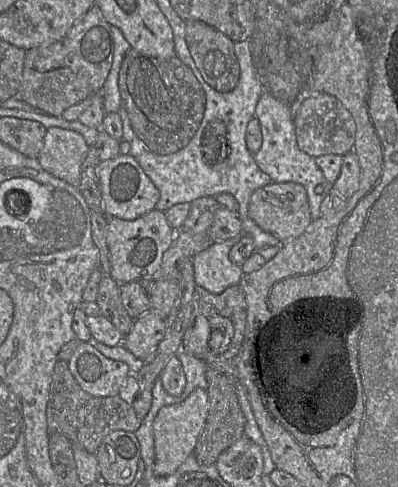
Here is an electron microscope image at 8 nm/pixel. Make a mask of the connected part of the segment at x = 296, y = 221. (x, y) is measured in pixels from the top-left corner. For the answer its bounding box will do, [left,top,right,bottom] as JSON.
[248,182,313,243]

